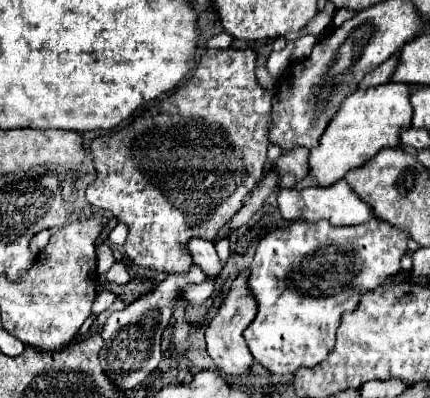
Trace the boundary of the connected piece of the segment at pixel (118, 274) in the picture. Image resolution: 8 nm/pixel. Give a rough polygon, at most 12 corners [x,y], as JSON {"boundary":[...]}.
{"boundary":[[114,262],[98,278],[98,290],[104,282],[126,284],[130,280],[126,264]]}

